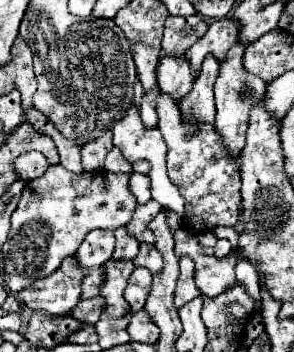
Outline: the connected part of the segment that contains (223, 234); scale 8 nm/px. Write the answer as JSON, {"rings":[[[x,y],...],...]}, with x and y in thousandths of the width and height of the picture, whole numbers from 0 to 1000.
{"rings":[[[731,645],[724,656],[745,679],[779,679],[793,690],[793,707],[806,707],[813,696],[813,662],[793,651],[793,645]]]}

